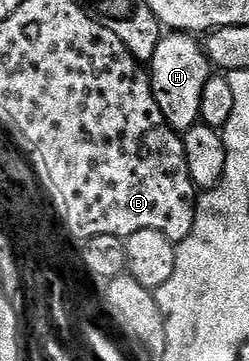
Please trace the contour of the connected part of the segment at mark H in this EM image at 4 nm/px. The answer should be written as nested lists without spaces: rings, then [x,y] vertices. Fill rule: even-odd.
[[[167,33],[157,45],[149,64],[149,74],[153,85],[153,97],[161,105],[165,121],[174,131],[180,133],[189,130],[194,123],[200,122],[201,97],[205,93],[205,81],[213,74],[211,63],[202,42],[199,43],[191,33]]]

